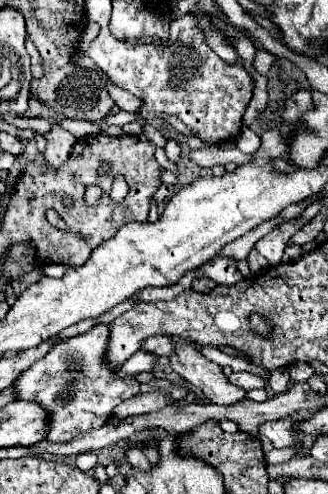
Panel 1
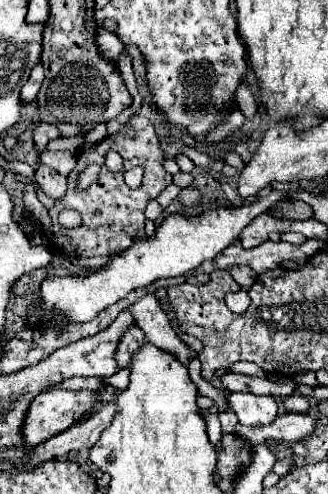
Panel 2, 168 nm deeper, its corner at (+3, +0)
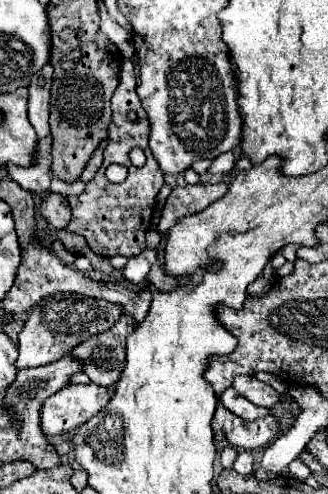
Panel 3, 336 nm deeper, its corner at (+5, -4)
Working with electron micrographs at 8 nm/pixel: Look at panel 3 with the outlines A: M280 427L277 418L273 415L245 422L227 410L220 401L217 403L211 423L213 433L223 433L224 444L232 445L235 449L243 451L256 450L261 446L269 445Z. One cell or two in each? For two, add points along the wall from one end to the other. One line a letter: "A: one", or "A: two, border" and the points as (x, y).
A: one

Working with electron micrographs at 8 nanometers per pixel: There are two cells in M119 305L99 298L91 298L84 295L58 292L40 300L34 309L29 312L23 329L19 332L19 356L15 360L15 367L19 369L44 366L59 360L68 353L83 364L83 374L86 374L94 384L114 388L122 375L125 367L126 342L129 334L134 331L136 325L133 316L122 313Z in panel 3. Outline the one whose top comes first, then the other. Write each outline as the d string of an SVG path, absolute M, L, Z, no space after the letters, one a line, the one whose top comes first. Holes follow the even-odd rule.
M58 292L43 298L29 312L23 329L19 332L19 356L15 360L15 367L33 368L59 360L90 336L112 328L123 315L122 312L119 305L84 295Z
M123 314L112 328L90 336L71 350L70 356L83 364L83 374L92 383L114 388L124 370L126 342L135 325L133 316Z

